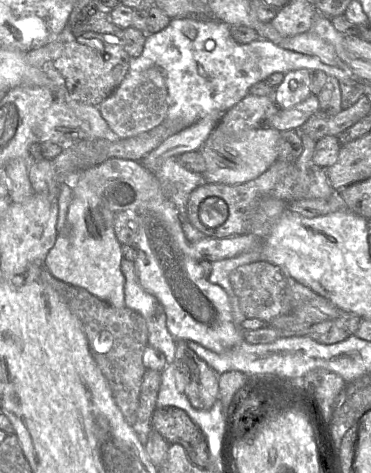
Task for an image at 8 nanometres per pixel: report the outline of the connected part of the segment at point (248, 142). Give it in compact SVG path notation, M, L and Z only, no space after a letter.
M260 126L246 129L239 137L232 137L214 129L199 150L204 162L203 177L209 184L237 185L253 180L263 174L278 160L278 141L281 131Z

